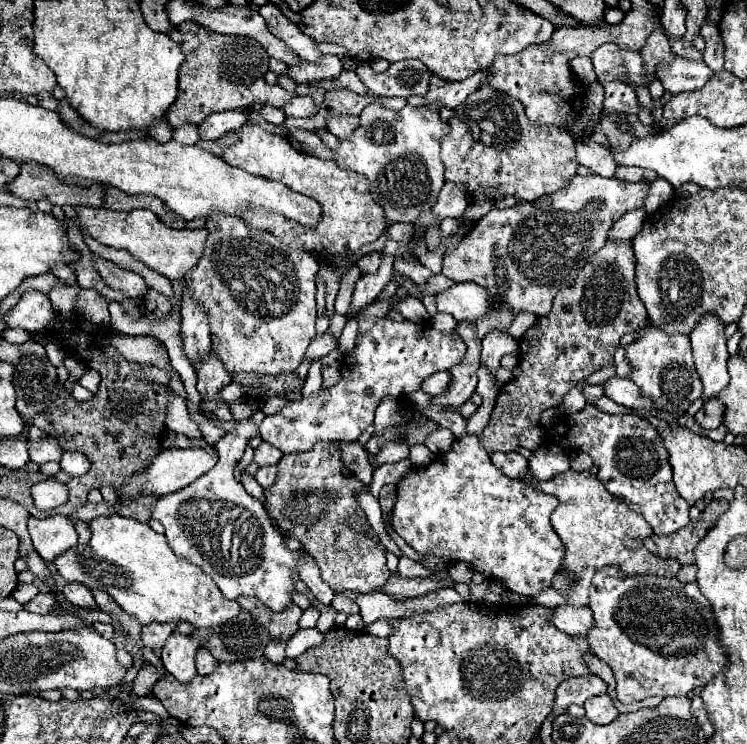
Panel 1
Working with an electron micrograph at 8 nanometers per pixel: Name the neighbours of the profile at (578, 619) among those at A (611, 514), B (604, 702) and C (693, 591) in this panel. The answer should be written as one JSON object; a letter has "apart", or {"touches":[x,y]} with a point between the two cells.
{"A":{"touches":[576,605]},"B":"apart","C":{"touches":[592,619]}}

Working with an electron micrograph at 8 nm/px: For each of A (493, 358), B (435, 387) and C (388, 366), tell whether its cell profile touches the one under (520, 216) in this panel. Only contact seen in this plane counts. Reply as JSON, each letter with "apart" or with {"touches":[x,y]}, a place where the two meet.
{"A":{"touches":[482,338]},"B":{"touches":[445,388]},"C":{"touches":[465,345]}}

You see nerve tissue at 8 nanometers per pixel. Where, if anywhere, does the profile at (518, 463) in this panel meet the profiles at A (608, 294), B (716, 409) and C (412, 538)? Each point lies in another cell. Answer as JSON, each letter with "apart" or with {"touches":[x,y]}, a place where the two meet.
{"A":{"touches":[503,451]},"B":"apart","C":{"touches":[501,470]}}

